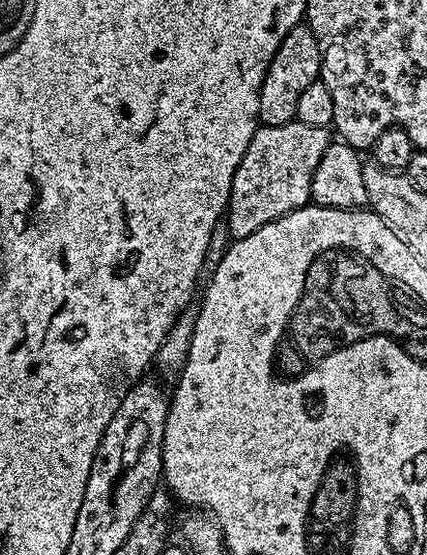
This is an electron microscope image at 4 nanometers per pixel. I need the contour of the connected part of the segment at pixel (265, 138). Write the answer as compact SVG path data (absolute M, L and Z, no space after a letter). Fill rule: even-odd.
M296 121L287 125L258 126L256 133L251 137L251 145L247 145L247 153L243 153L243 161L239 161L239 169L235 169L235 181L231 181L229 206L223 216L230 240L251 237L255 229L263 229L263 225L295 209L310 206L313 198L311 177L315 177L315 168L318 167L325 150L329 148L330 142L331 131L327 127L303 125Z

